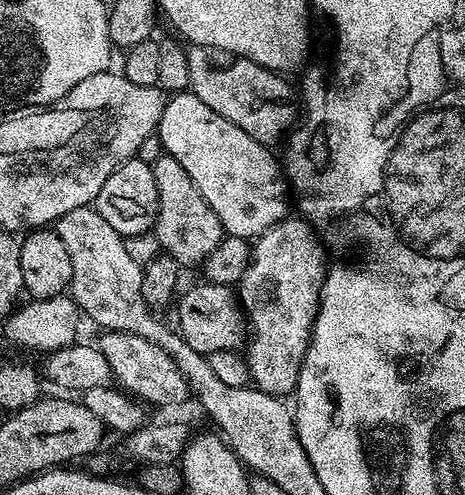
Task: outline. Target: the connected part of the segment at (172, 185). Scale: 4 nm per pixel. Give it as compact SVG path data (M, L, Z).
M162 153L150 166L154 175L154 185L158 187L158 211L154 233L160 242L161 252L174 257L181 265L202 264L225 237L222 221L218 221L218 213L210 209L206 197L198 193L198 185L190 181L190 173L186 173L186 169L182 169L182 165L174 161L174 157Z

